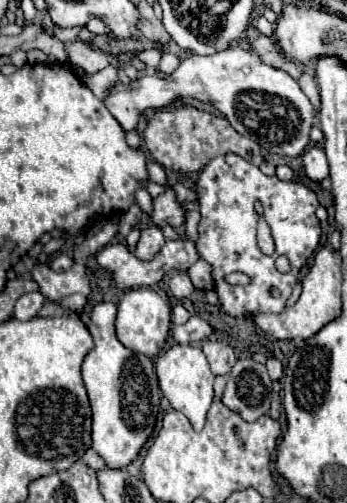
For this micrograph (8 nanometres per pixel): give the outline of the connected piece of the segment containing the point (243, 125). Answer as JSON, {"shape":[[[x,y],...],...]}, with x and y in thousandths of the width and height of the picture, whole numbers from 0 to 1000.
{"shape":[[[663,93],[599,113],[553,109],[524,121],[496,149],[415,149],[380,161],[375,177],[346,165],[334,177],[317,181],[300,205],[329,237],[340,237],[346,252],[375,264],[386,260],[386,249],[398,245],[409,225],[461,221],[467,213],[501,213],[530,193],[611,205],[651,229],[651,237],[686,264],[732,276],[778,304],[853,312],[882,296],[893,280],[888,268],[899,252],[905,213],[865,181],[859,165],[830,145],[749,125],[726,101],[703,101],[692,93]]]}

